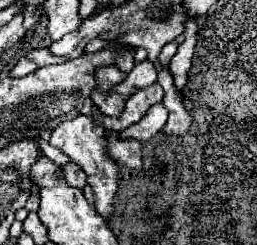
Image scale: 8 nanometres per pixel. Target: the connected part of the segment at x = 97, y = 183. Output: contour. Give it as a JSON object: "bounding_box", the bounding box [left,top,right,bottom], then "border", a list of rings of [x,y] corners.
{"bounding_box":[50,117,120,223],"border":[[[74,117],[70,121],[64,121],[62,125],[58,125],[52,131],[50,143],[54,147],[58,147],[60,151],[64,151],[76,165],[82,167],[82,171],[86,173],[88,185],[94,189],[94,207],[100,215],[106,217],[106,223],[108,223],[114,213],[112,201],[114,201],[114,193],[118,189],[118,169],[120,167],[116,163],[112,163],[110,155],[108,155],[106,131],[102,127],[96,127],[90,117]]]}

